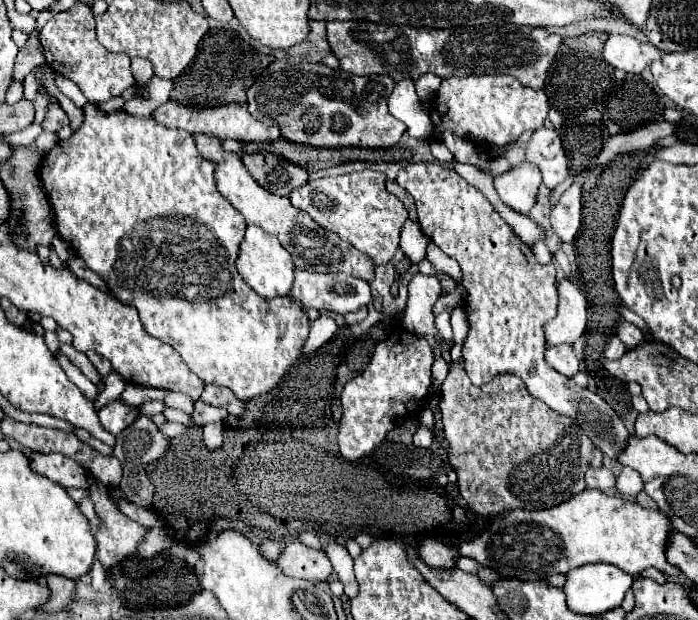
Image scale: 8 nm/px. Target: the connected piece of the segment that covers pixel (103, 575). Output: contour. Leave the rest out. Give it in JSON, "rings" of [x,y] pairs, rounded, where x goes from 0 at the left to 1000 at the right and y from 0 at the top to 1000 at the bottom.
{"rings":[[[135,903],[132,916],[129,916],[129,929],[132,929],[132,945],[135,945],[135,952],[140,952],[140,948],[149,942],[149,935],[155,932],[155,923],[152,923],[152,916],[149,916],[146,910],[140,910],[140,903]]]}

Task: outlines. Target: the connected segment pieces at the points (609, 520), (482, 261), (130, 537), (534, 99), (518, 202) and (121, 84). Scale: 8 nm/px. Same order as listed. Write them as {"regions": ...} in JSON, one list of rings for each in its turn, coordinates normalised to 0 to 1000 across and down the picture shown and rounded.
{"regions":[[[[837,790],[814,810],[785,823],[734,823],[728,832],[705,839],[699,855],[676,874],[656,877],[662,897],[711,916],[716,932],[782,935],[791,926],[811,926],[819,916],[871,906],[914,932],[920,919],[937,913],[951,926],[974,929],[954,903],[963,845],[946,823],[920,819],[891,800],[871,800],[860,790]]],[[[619,261],[607,265],[587,265],[570,277],[567,294],[590,313],[599,339],[599,358],[607,374],[607,381],[622,390],[633,406],[639,406],[645,416],[650,416],[659,432],[662,432],[662,452],[659,461],[668,465],[668,484],[665,484],[665,503],[670,510],[670,542],[665,548],[662,561],[662,581],[665,581],[665,597],[670,610],[682,619],[691,623],[702,616],[711,603],[739,603],[742,610],[751,613],[756,632],[768,642],[785,652],[794,665],[814,671],[825,681],[837,681],[837,697],[840,703],[874,739],[883,739],[885,729],[897,719],[900,710],[900,694],[894,690],[891,674],[874,658],[871,648],[865,648],[854,632],[845,632],[842,626],[834,626],[822,619],[819,610],[805,606],[797,600],[788,587],[779,581],[779,535],[777,526],[797,506],[797,490],[799,490],[799,471],[797,471],[797,432],[794,426],[774,426],[759,397],[754,397],[736,374],[734,368],[713,348],[713,342],[705,335],[705,329],[691,316],[688,306],[679,300],[668,297],[662,284],[656,284],[648,271],[633,271]]],[[[140,774],[129,781],[129,803],[140,832],[149,839],[149,852],[138,858],[138,900],[149,913],[160,916],[198,887],[212,855],[175,829],[169,816],[155,803],[152,790],[152,781],[140,781]]],[[[734,123],[636,126],[619,171],[625,177],[619,190],[625,194],[628,216],[636,210],[645,210],[665,223],[696,226],[699,232],[708,232],[708,235],[728,235],[748,213],[777,206],[785,184],[782,152],[777,145],[762,145],[762,142],[748,139]]],[[[748,261],[708,287],[708,303],[719,326],[739,342],[756,345],[768,329],[768,310],[777,287],[765,265]]],[[[117,3],[95,19],[77,23],[74,32],[69,32],[66,42],[57,48],[57,71],[63,81],[63,94],[74,106],[74,113],[112,135],[112,142],[129,165],[146,165],[172,155],[175,145],[195,132],[186,116],[186,90],[155,84],[138,65],[135,23],[129,10]]]]}

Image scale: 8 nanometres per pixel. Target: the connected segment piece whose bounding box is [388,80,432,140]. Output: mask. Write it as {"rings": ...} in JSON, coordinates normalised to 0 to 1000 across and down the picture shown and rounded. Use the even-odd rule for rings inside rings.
{"rings":[[[570,132],[556,158],[556,177],[566,190],[585,203],[585,216],[599,226],[610,226],[619,216],[619,194],[606,179],[596,152],[593,132]]]}

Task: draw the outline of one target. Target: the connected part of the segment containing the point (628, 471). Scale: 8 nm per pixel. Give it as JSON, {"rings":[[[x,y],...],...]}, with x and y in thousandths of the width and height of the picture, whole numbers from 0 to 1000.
{"rings":[[[891,755],[891,761],[885,765],[885,777],[883,777],[883,787],[891,794],[891,797],[914,797],[920,790],[920,774],[917,774],[917,765],[908,758],[908,755]]]}

